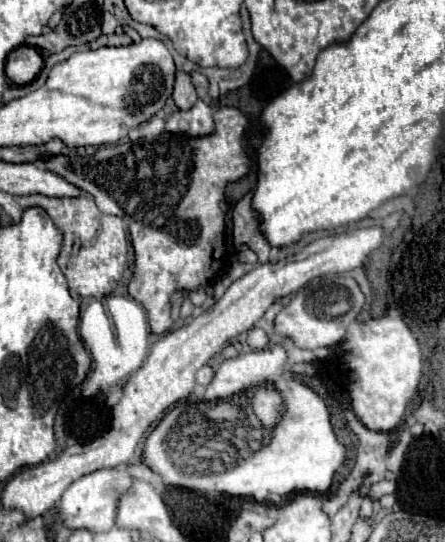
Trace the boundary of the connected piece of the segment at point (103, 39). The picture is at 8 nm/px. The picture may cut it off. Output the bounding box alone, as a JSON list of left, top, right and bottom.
[89,34,131,48]

